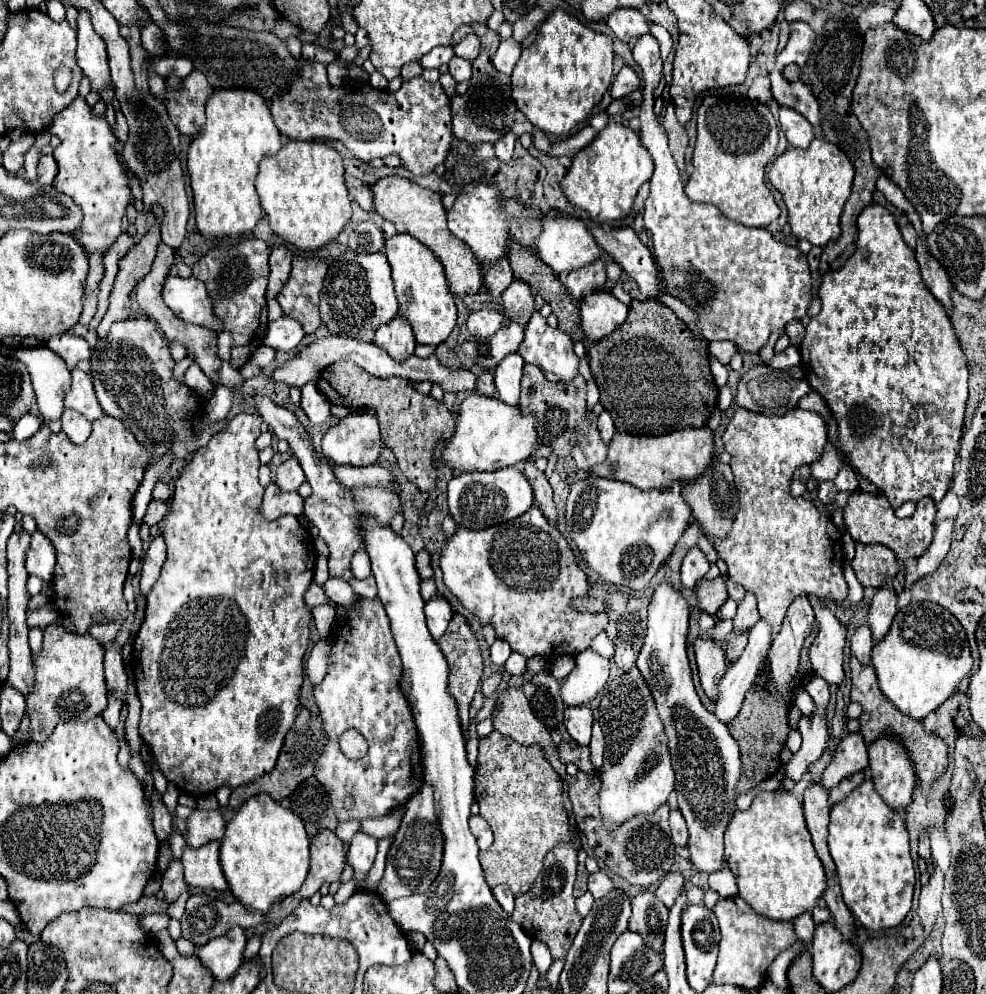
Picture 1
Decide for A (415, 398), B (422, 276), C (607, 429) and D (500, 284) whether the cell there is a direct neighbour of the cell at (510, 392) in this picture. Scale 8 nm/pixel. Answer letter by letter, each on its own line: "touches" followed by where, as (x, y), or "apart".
A: apart
B: apart
C: apart
D: apart

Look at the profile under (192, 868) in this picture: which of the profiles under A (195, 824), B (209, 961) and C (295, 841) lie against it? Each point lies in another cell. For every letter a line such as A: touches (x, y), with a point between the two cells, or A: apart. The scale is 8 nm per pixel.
A: touches (203, 844)
B: apart
C: touches (221, 866)

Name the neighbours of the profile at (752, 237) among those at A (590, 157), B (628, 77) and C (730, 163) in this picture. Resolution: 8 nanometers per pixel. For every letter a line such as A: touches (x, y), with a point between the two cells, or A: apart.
A: touches (649, 155)
B: touches (641, 79)
C: touches (720, 211)

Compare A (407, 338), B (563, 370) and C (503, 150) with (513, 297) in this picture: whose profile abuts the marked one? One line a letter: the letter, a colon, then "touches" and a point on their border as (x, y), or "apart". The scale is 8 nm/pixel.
A: apart
B: touches (529, 319)
C: apart

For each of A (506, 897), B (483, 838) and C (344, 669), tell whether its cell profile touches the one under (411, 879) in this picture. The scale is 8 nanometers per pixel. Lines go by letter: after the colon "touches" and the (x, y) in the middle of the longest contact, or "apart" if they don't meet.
A: apart
B: apart
C: touches (413, 794)

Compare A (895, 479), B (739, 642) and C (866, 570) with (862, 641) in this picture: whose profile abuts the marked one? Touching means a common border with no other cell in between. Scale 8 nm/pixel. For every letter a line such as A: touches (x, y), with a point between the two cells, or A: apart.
A: apart
B: apart
C: apart

